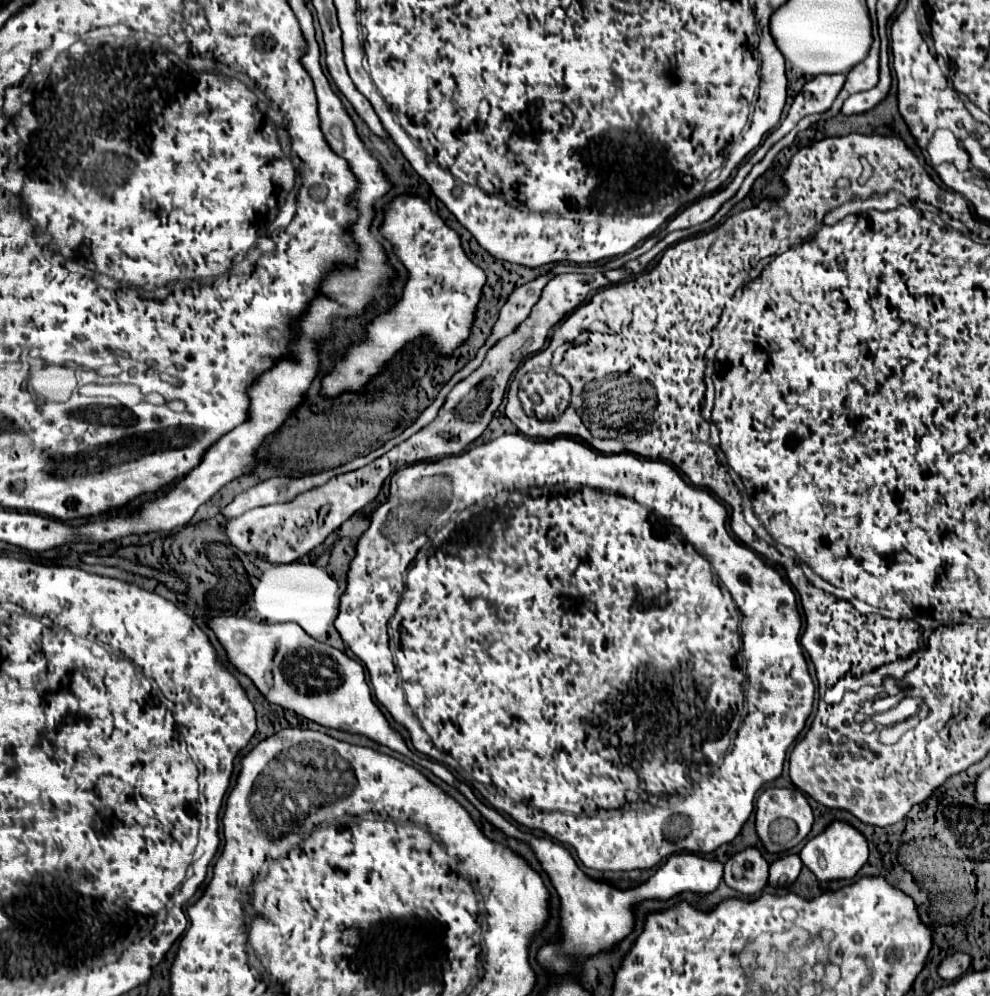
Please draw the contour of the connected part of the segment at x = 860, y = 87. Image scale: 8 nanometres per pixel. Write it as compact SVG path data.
M875 24L875 32L873 32L875 40L871 44L871 50L869 50L869 56L857 64L849 74L847 74L847 82L843 86L843 90L839 92L837 100L833 102L833 106L825 112L825 114L813 114L813 116L805 116L797 128L799 132L809 128L813 122L817 120L827 120L827 118L833 118L839 114L841 110L841 104L845 102L845 96L851 96L851 94L857 94L857 92L865 92L869 88L873 88L877 84L877 76L879 76L879 36L877 36L877 24Z

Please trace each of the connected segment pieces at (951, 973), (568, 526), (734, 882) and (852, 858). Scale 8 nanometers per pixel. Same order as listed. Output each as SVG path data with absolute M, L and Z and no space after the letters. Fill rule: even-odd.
M955 952L947 958L943 958L937 966L937 974L943 978L943 980L957 980L959 976L965 974L965 970L969 968L971 964L971 958L963 952Z
M505 434L493 442L487 442L487 444L481 444L481 446L467 450L465 454L461 452L457 456L447 456L447 458L441 458L435 462L419 462L419 464L407 466L407 468L403 468L391 476L389 488L391 488L391 492L389 492L387 502L381 504L373 512L369 528L363 532L363 536L357 542L355 558L351 560L349 570L347 570L347 586L345 586L345 592L341 594L341 600L339 600L339 616L335 620L335 628L341 636L341 640L367 666L379 704L383 704L387 708L387 712L393 716L393 720L397 724L407 728L409 736L411 736L411 714L417 716L417 744L425 744L425 750L419 750L419 752L423 752L425 756L429 756L433 760L437 760L437 752L445 752L445 766L455 770L465 784L471 784L471 788L479 790L481 796L495 810L509 814L515 822L523 824L529 830L541 830L543 834L551 836L555 842L575 848L577 858L583 862L583 866L599 870L599 872L647 870L671 854L679 854L679 852L711 854L721 844L731 842L739 834L741 826L747 822L749 814L753 812L755 794L767 782L773 782L781 776L783 762L787 756L787 748L797 740L799 732L805 728L805 722L811 714L815 686L813 686L813 680L809 676L807 660L805 660L801 644L799 644L801 616L797 612L795 592L789 586L789 582L785 582L783 576L771 564L767 564L757 552L747 548L741 540L733 538L733 534L727 530L727 518L729 518L727 508L717 498L713 498L707 490L689 486L675 472L675 468L665 464L665 462L653 462L653 460L637 458L635 454L603 454L603 452L597 452L597 450L585 446L583 442L573 440L573 438L531 440L531 438L525 438L523 434ZM737 696L739 698L745 696L745 704L747 704L747 714L739 726L737 726ZM669 822L671 822L671 832L665 832L665 824L669 824Z
M745 848L725 862L723 880L739 894L753 896L767 886L769 864L757 848Z
M831 822L819 836L811 838L803 850L799 852L799 858L803 862L803 866L807 866L819 882L833 882L833 880L851 880L855 878L855 874L863 868L863 864L867 862L869 856L869 848L867 848L867 840L863 838L861 832L857 832L853 826L845 824L845 822Z

